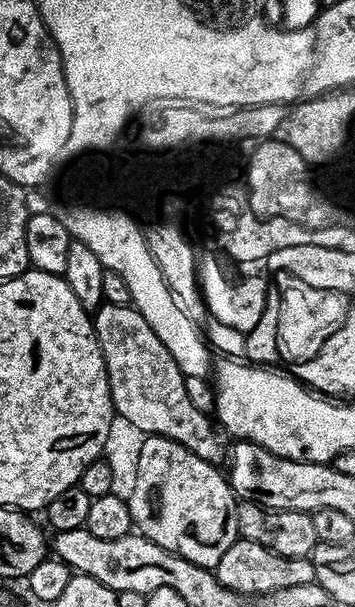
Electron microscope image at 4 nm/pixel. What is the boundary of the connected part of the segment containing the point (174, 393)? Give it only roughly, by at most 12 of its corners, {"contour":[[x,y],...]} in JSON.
{"contour":[[101,304],[112,408],[140,435],[225,460],[217,422],[137,309]]}

